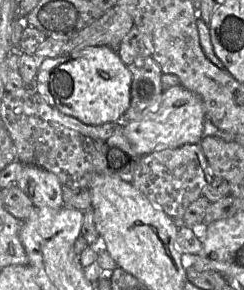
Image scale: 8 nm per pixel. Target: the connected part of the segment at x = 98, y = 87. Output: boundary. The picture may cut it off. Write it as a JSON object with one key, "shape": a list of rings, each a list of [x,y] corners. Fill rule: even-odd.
{"shape":[[[92,46],[69,55],[43,59],[32,86],[61,113],[87,125],[102,125],[123,121],[123,115],[130,105],[131,82],[127,65],[113,48]]]}

